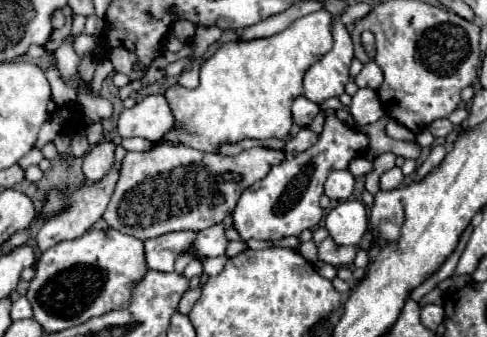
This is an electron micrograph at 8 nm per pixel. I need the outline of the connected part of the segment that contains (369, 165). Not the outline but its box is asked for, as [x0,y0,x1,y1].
[349,157,373,177]

